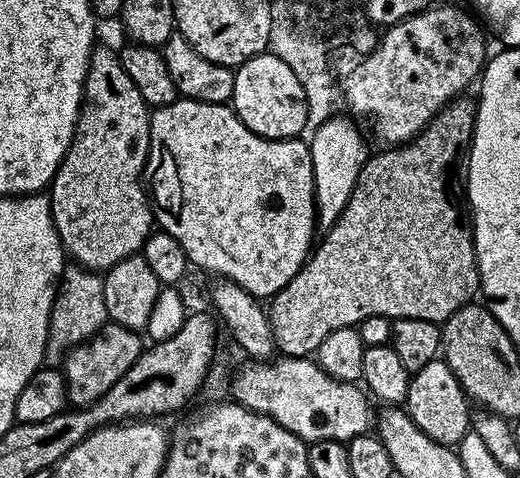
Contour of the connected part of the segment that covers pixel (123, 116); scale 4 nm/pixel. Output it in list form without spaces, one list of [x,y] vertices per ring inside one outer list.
[[[103,44],[97,45],[93,49],[86,72],[84,100],[80,103],[72,147],[60,161],[60,167],[50,183],[52,219],[56,231],[60,233],[60,243],[64,246],[65,255],[75,265],[86,270],[106,272],[114,264],[143,251],[144,241],[154,229],[154,210],[142,181],[148,165],[149,117],[150,107],[142,100],[142,92],[138,92],[126,68],[122,68],[119,53]]]

